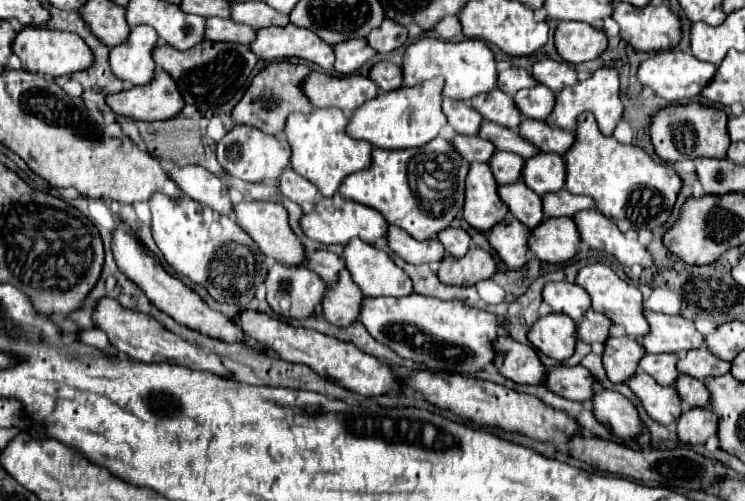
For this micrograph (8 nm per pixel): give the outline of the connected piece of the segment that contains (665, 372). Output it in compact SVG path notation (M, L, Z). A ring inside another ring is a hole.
M646 354L640 360L638 370L650 374L662 386L672 386L678 376L676 360L678 360L676 354Z

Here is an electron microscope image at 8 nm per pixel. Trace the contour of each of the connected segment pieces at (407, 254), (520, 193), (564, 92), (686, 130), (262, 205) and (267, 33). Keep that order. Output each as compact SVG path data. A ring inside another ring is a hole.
M394 224L388 226L386 242L394 254L398 254L402 260L406 260L410 264L438 262L446 254L444 246L440 246L436 238L432 238L432 242L430 240L416 240L412 236L408 236L408 232L404 232L402 228L396 228Z
M514 182L514 184L500 184L498 186L500 200L508 206L508 210L526 226L534 228L544 220L542 212L542 200L536 192L532 192L526 184Z
M598 68L588 80L580 80L574 86L566 86L556 94L556 104L554 104L554 110L550 112L550 116L546 118L546 124L558 126L558 128L564 128L564 130L574 130L578 114L588 110L596 116L600 132L604 136L610 136L616 122L622 118L622 110L624 110L624 106L618 98L618 90L620 90L618 72L614 68Z
M696 102L690 104L678 104L678 106L666 106L652 114L650 118L650 140L654 144L656 154L664 162L676 162L684 158L724 158L728 150L728 130L726 130L728 116L720 108L702 106Z
M262 200L238 202L238 204L234 204L234 218L236 218L238 226L256 242L256 246L260 248L260 252L266 258L282 262L282 264L302 264L304 262L304 246L290 230L288 212L284 210L282 204L262 202Z
M294 24L256 30L256 38L250 42L250 50L266 62L296 56L314 62L328 72L332 70L334 60L330 44L324 44L324 40L320 40L312 30Z

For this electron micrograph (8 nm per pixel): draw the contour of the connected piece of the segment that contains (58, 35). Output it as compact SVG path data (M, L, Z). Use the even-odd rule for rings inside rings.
M28 26L16 32L16 38L12 40L12 52L20 58L24 70L28 72L40 72L44 76L66 76L78 70L88 68L92 64L92 50L84 44L84 40L66 30L50 30L50 28L38 28Z

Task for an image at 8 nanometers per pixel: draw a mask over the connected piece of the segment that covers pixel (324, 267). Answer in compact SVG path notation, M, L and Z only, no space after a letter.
M306 250L306 268L316 272L326 282L344 268L344 260L328 250Z

